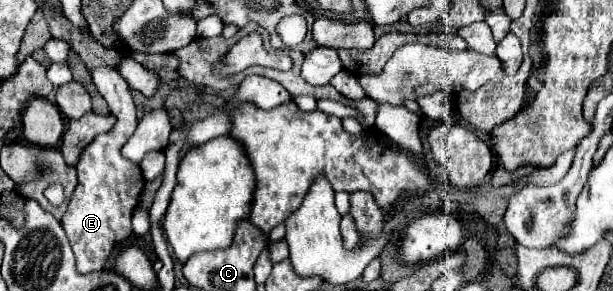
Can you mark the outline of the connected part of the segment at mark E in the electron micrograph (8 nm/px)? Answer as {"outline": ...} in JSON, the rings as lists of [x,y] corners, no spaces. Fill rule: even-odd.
{"outline":[[[97,66],[91,70],[93,84],[99,94],[107,100],[109,110],[117,116],[117,124],[111,132],[97,136],[83,152],[79,164],[75,166],[79,172],[79,186],[71,196],[69,208],[61,220],[65,234],[71,242],[71,250],[77,260],[77,272],[89,274],[97,272],[105,266],[107,256],[111,254],[117,242],[123,242],[131,234],[131,214],[139,202],[141,188],[145,184],[139,166],[131,164],[121,156],[121,146],[129,140],[129,136],[137,128],[135,104],[125,80],[109,66]]]}

